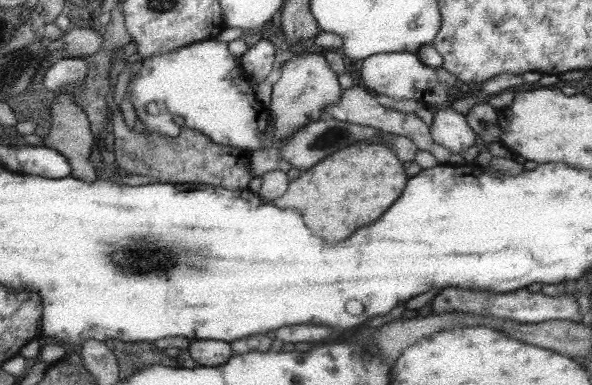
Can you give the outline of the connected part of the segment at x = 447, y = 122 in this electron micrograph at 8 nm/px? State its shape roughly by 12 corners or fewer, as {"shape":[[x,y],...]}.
{"shape":[[433,109],[431,139],[452,154],[474,144],[466,117]]}

